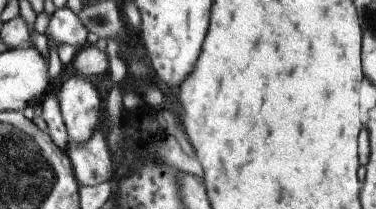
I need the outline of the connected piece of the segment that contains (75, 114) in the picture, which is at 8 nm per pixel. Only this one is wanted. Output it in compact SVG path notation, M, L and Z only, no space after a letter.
M74 73L56 92L61 118L70 141L82 143L93 132L102 112L100 94L93 78Z

